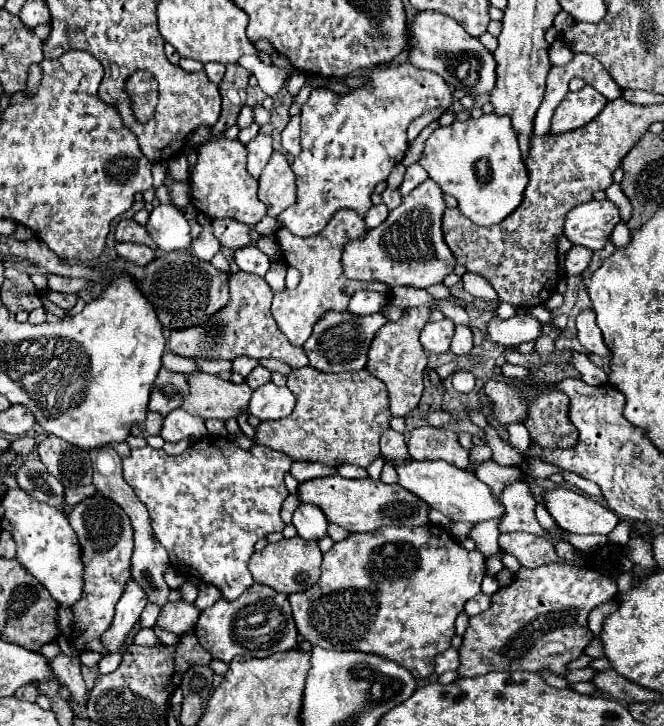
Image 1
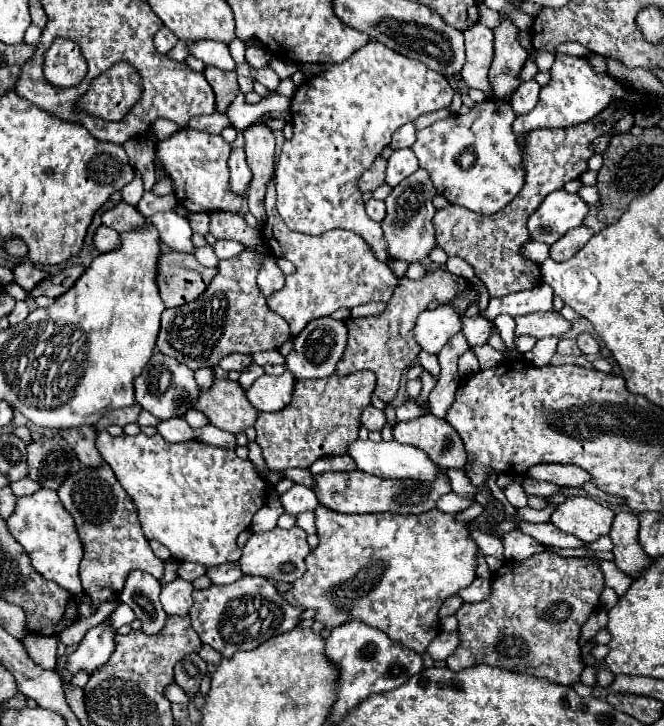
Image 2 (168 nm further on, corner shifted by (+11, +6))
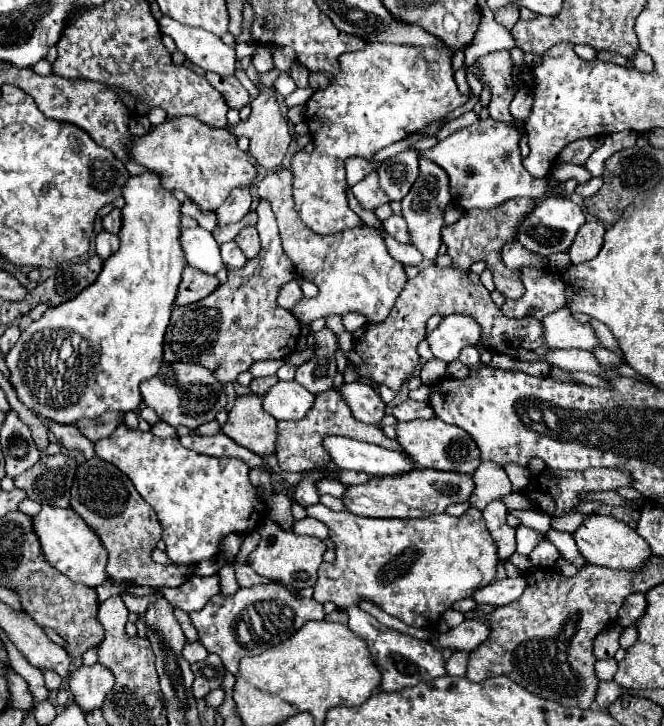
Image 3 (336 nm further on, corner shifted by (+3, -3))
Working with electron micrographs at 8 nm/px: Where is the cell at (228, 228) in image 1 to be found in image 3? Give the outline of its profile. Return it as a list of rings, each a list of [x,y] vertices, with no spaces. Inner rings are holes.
[[[245,226],[235,236],[235,242],[237,242],[237,246],[243,250],[243,254],[247,258],[255,258],[259,254],[259,250],[261,250],[261,246],[259,246],[259,234],[257,234],[255,226]]]

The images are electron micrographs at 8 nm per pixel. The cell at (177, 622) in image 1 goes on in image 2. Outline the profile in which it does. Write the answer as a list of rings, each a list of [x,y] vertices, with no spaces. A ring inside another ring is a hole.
[[[177,577],[161,587],[161,603],[167,615],[187,615],[193,605],[193,583]]]

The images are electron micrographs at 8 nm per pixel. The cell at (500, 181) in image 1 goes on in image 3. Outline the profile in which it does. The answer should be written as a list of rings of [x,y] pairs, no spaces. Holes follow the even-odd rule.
[[[479,120],[473,126],[461,128],[439,140],[431,150],[419,152],[419,156],[437,162],[449,176],[449,188],[453,204],[461,210],[493,210],[513,198],[541,198],[549,192],[547,178],[533,178],[521,164],[519,132],[509,122]]]

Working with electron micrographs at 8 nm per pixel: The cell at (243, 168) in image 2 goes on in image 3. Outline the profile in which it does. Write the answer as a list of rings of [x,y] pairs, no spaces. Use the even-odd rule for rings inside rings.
[[[241,186],[237,190],[231,192],[231,196],[225,200],[225,204],[215,212],[217,214],[217,224],[225,226],[231,222],[239,222],[251,206],[253,198],[251,198],[251,188],[249,186]]]

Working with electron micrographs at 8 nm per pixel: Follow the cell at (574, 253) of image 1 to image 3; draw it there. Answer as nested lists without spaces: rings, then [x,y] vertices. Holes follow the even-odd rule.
[[[585,222],[579,228],[575,242],[567,252],[571,264],[581,264],[585,260],[591,260],[603,246],[603,234],[605,234],[605,226],[601,222]]]

